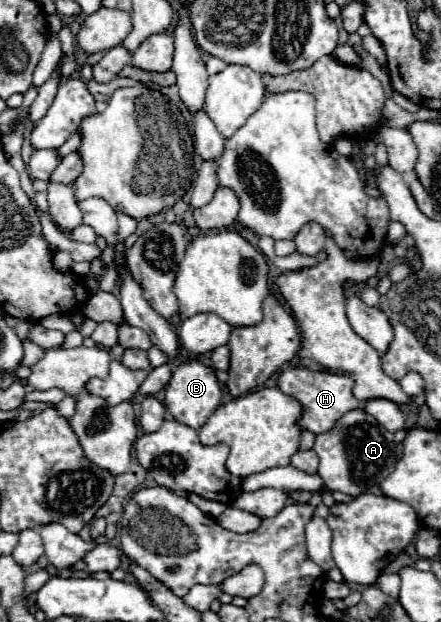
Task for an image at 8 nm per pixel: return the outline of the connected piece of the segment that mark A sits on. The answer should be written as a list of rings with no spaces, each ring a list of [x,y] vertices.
[[[364,409],[348,411],[328,433],[316,435],[316,443],[312,449],[320,457],[318,475],[324,479],[326,487],[350,497],[374,489],[384,477],[388,477],[388,473],[392,473],[396,465],[394,433],[388,433]]]

